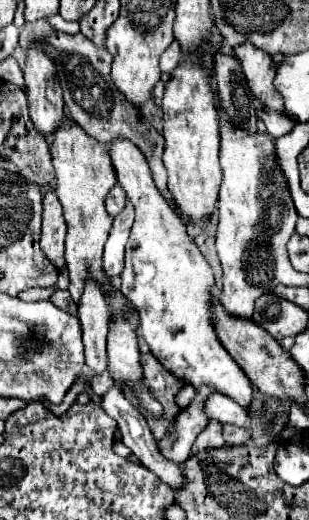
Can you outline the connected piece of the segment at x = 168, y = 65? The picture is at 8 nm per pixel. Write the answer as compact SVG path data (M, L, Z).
M173 41L173 43L163 51L163 55L161 55L161 59L159 59L161 73L163 73L163 75L169 73L169 71L179 63L177 59L181 59L181 45L179 45L177 41Z

